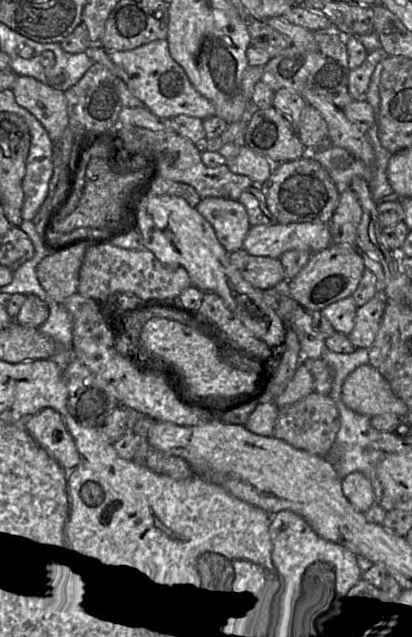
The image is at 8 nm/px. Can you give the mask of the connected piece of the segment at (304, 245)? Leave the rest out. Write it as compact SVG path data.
M269 223L251 226L242 249L253 256L279 259L290 250L317 252L330 245L329 223Z

